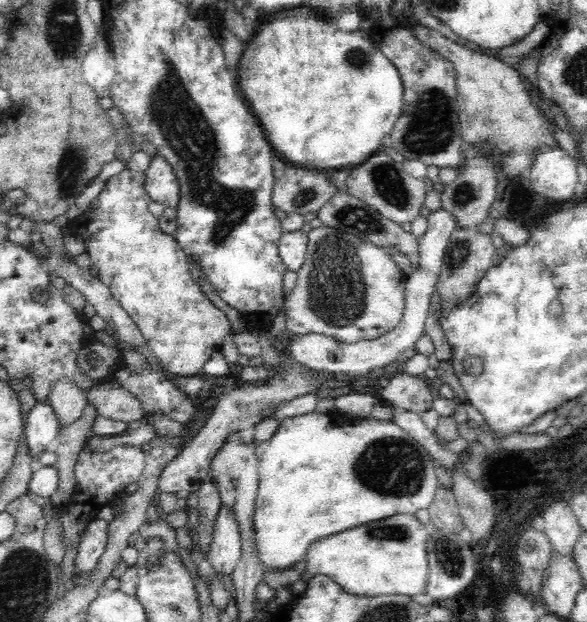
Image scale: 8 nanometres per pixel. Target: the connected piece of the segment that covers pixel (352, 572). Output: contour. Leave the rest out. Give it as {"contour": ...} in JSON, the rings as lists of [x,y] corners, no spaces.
{"contour":[[[397,513],[382,520],[372,520],[311,544],[305,562],[305,574],[290,586],[295,594],[306,590],[307,582],[316,575],[331,576],[349,593],[364,596],[401,595],[418,596],[426,592],[428,553],[426,542],[431,529],[426,528],[414,513]]]}

